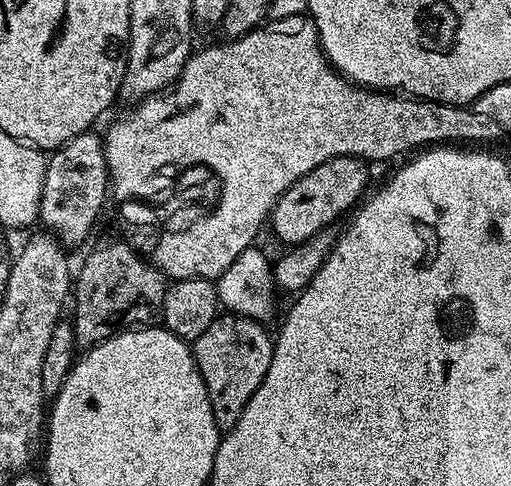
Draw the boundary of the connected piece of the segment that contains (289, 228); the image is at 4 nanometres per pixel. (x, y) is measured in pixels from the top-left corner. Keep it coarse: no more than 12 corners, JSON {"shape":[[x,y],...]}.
{"shape":[[335,156],[272,207],[284,246],[351,213],[369,187],[359,156]]}

